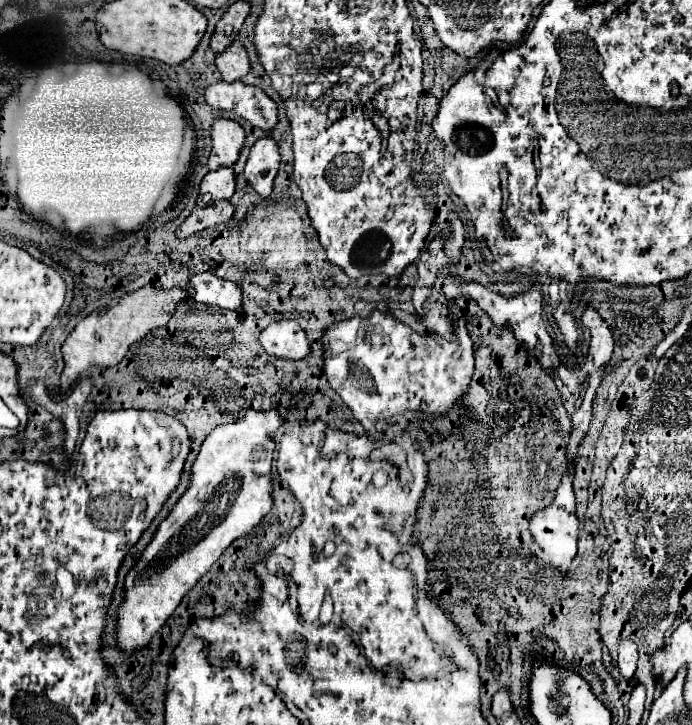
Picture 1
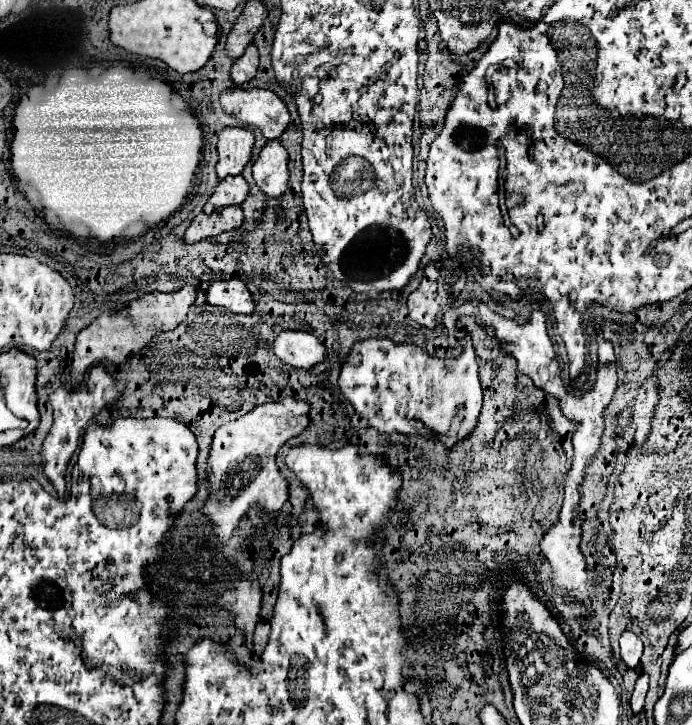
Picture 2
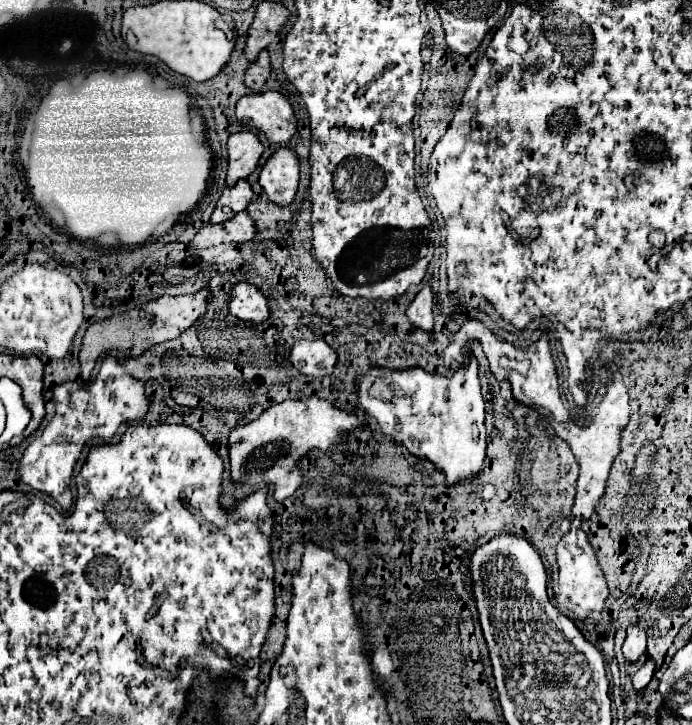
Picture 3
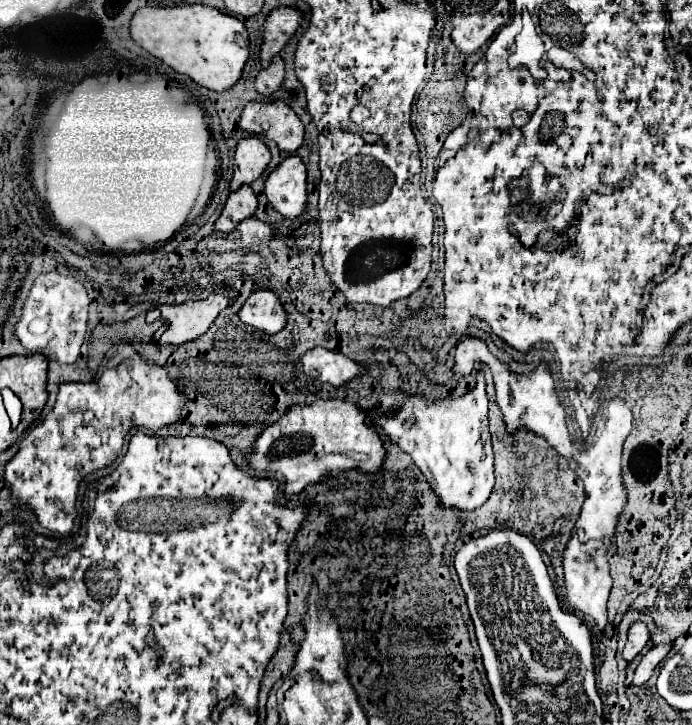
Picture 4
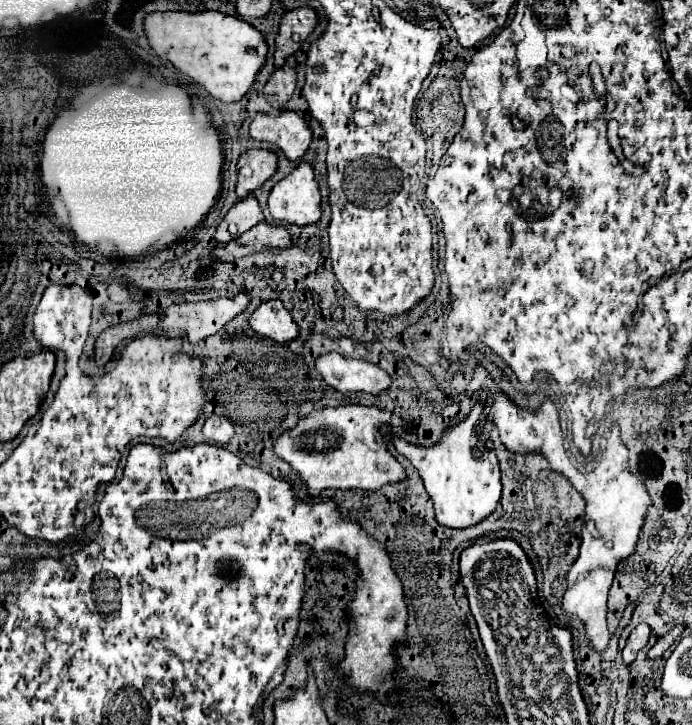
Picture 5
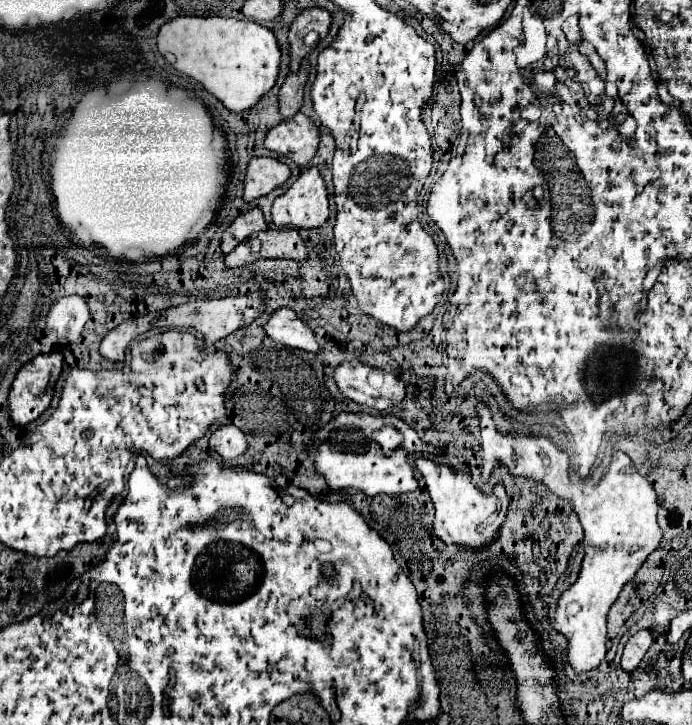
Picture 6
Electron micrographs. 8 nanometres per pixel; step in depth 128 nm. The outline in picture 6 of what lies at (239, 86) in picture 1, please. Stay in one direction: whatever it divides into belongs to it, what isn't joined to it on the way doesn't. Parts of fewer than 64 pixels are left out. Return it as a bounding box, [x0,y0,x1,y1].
[266,114,320,168]

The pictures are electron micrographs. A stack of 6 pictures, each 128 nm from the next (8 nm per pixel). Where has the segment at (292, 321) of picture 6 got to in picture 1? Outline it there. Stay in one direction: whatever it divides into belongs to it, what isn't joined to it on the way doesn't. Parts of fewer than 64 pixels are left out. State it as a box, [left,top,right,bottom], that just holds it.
[190,272,242,310]

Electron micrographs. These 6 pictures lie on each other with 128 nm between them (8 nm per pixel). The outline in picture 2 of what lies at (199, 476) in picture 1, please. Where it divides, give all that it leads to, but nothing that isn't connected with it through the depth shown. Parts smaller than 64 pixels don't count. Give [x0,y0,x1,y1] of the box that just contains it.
[204,398,310,540]

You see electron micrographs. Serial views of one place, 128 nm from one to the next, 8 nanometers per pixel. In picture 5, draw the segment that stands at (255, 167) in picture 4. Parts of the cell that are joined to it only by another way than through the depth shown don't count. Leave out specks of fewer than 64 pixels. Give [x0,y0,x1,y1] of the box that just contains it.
[236,150,278,198]

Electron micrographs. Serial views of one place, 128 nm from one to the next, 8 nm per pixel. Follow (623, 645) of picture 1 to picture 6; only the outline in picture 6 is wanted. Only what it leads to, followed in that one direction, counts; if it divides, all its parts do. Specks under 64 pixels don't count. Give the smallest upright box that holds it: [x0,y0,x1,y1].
[622,630,652,672]

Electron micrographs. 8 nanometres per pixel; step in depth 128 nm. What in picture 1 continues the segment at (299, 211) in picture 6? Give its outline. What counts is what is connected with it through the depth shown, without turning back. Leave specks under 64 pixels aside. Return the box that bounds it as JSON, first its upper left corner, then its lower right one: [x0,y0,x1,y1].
[244,138,280,196]

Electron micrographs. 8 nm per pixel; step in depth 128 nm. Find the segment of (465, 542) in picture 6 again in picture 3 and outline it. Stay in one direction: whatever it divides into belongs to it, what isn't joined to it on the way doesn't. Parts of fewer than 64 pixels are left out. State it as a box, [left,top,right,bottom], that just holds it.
[358,356,486,486]

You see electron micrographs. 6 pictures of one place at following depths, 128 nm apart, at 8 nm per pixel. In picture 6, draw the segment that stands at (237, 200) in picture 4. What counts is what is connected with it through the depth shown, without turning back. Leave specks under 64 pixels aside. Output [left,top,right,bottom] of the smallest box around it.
[222,208,268,252]

